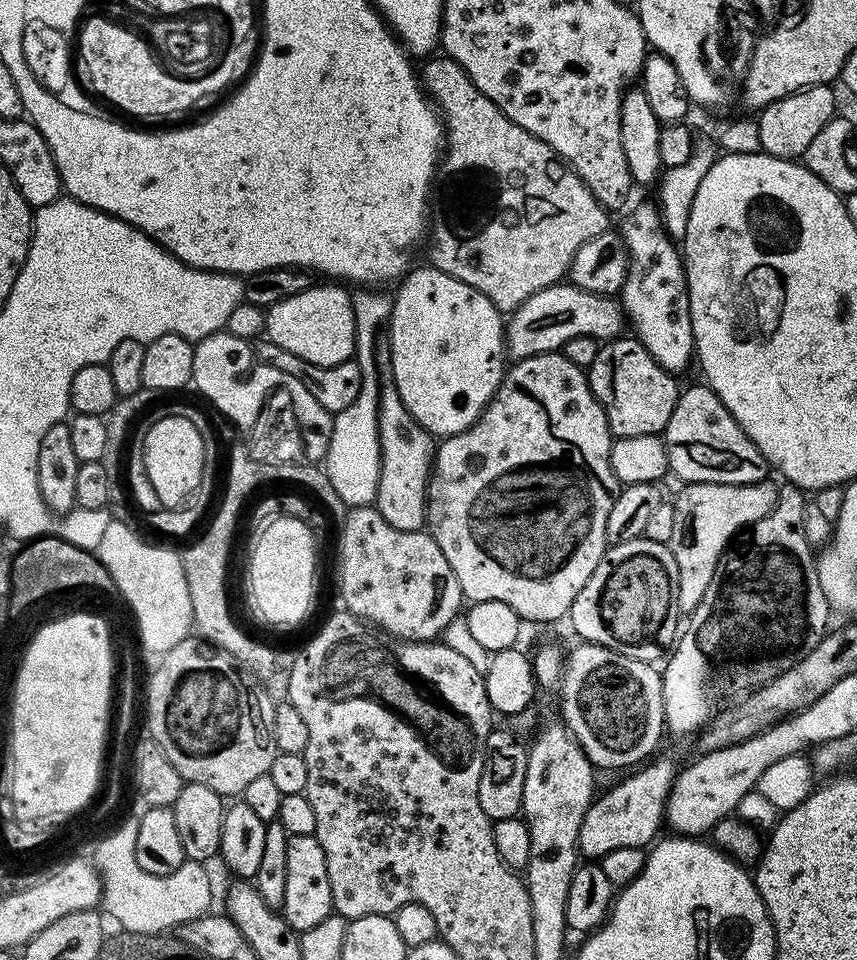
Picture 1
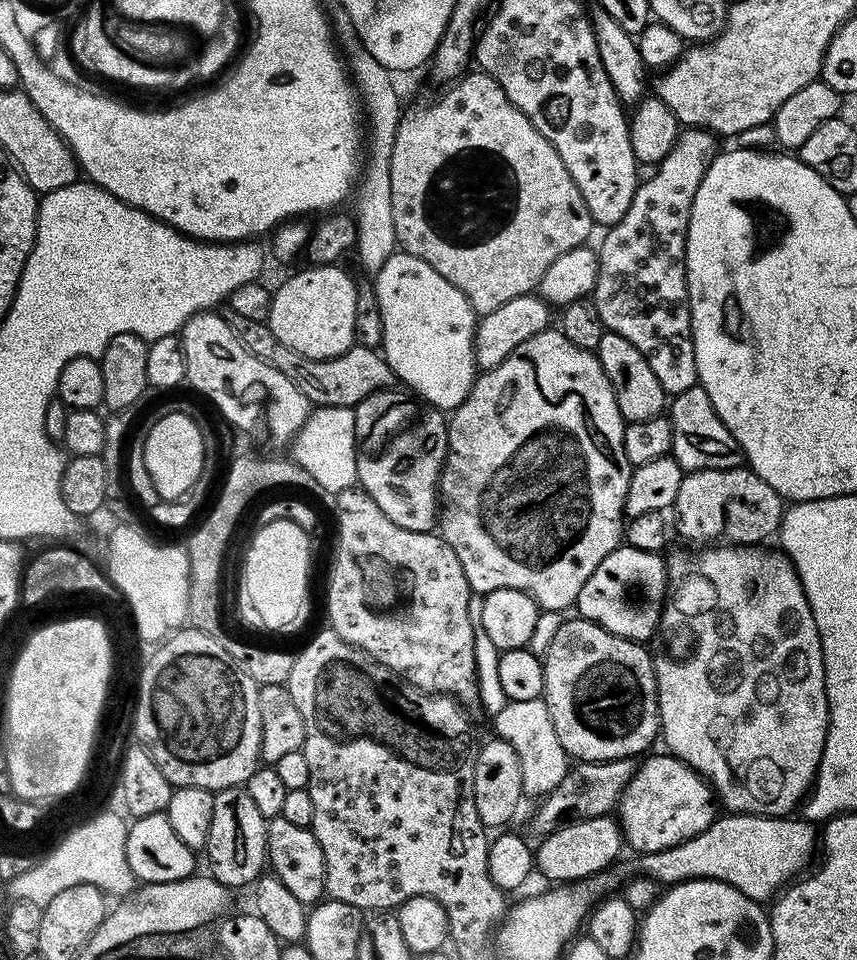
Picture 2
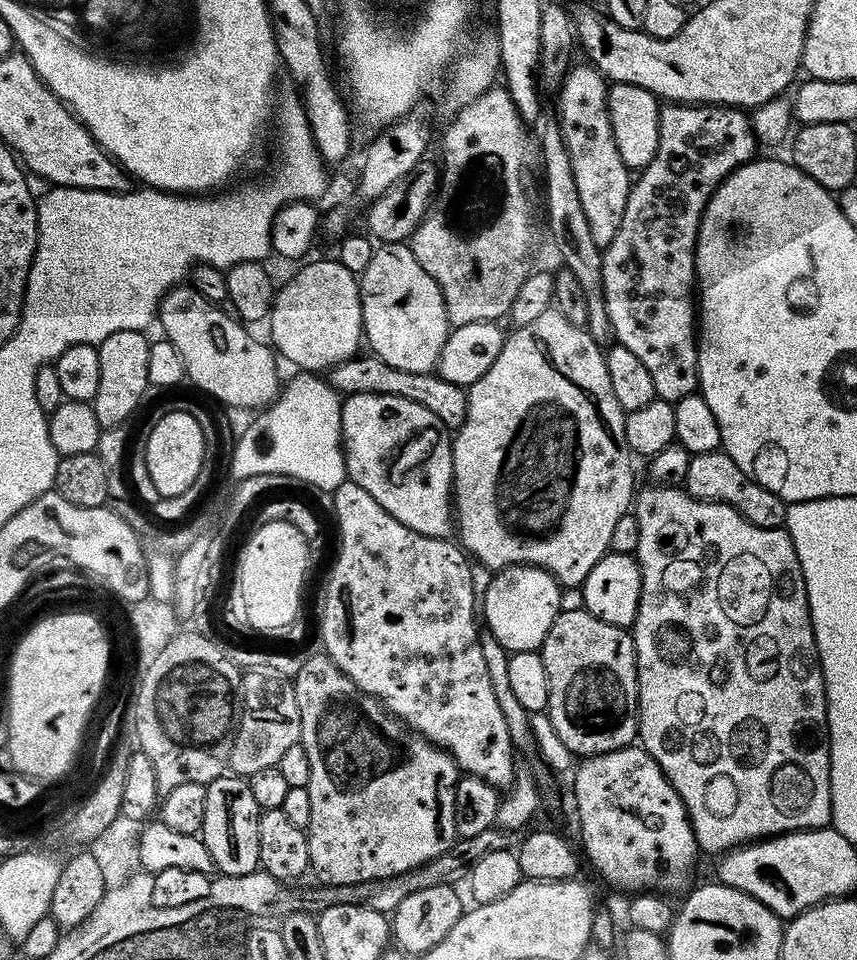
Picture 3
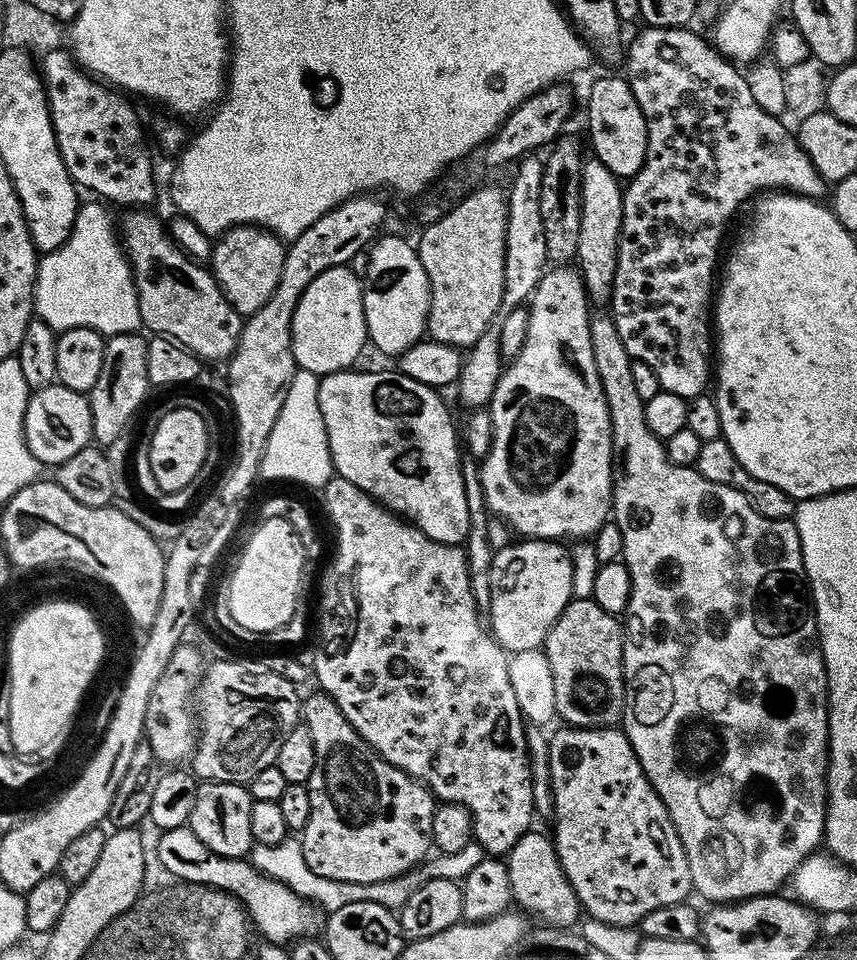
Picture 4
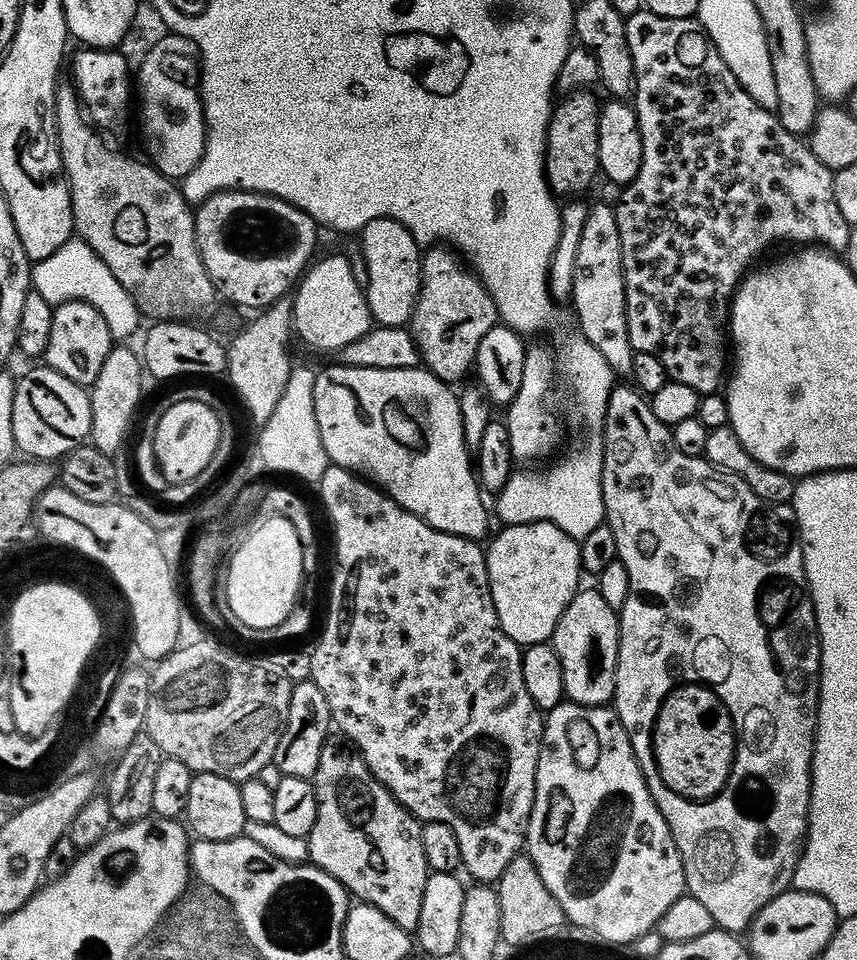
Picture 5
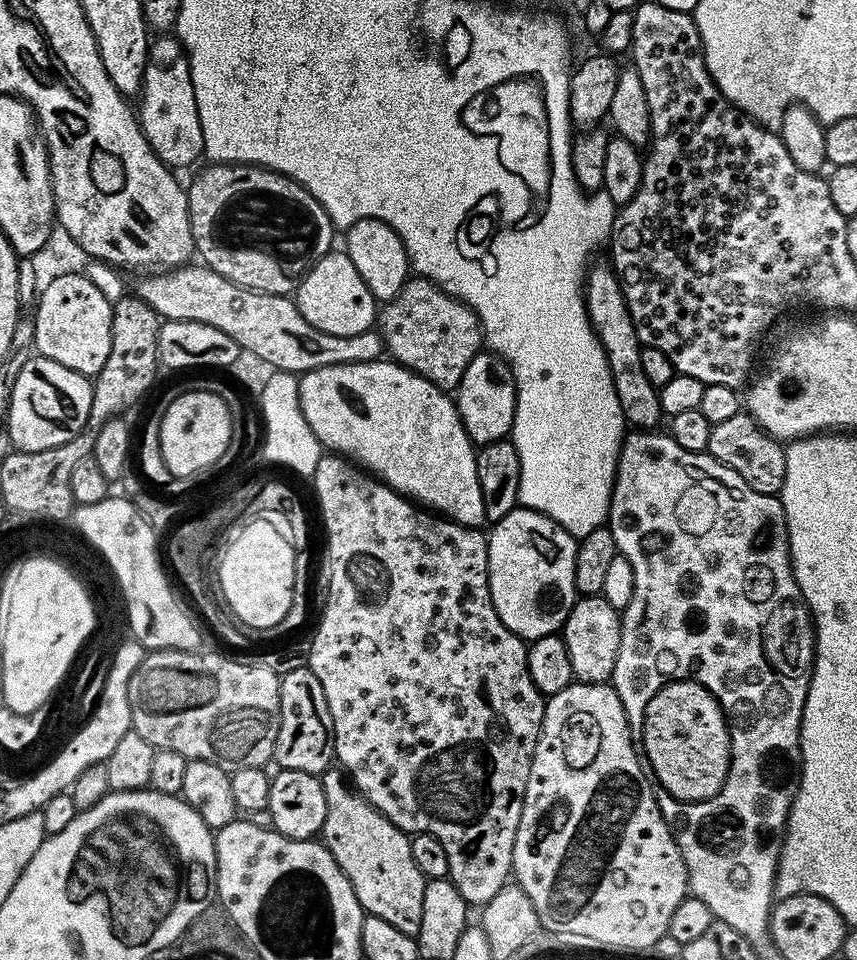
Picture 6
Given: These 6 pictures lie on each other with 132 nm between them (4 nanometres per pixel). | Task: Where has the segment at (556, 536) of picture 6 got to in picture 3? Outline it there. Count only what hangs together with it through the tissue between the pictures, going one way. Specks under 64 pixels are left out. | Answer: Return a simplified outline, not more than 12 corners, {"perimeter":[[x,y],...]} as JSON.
{"perimeter":[[512,564],[482,592],[507,653],[537,651],[562,610],[560,581]]}

